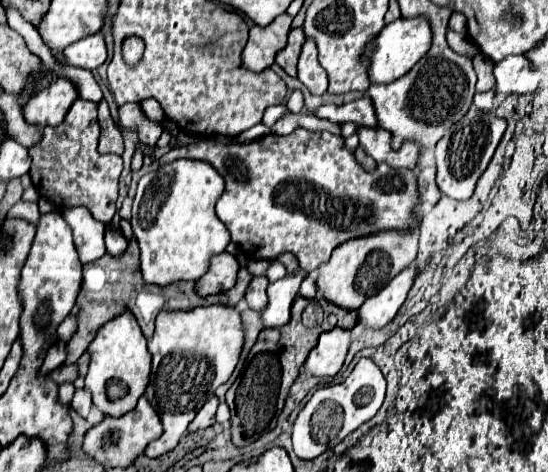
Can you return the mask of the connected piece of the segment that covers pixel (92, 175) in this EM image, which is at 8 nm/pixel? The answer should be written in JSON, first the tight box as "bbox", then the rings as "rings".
{"bbox":[29,99,123,223],"rings":[[[77,99],[67,119],[57,127],[45,127],[41,141],[29,147],[31,169],[29,177],[39,193],[59,209],[83,205],[101,223],[109,223],[115,215],[117,183],[123,171],[123,159],[117,155],[99,155],[99,121],[97,105],[87,99]]]}

